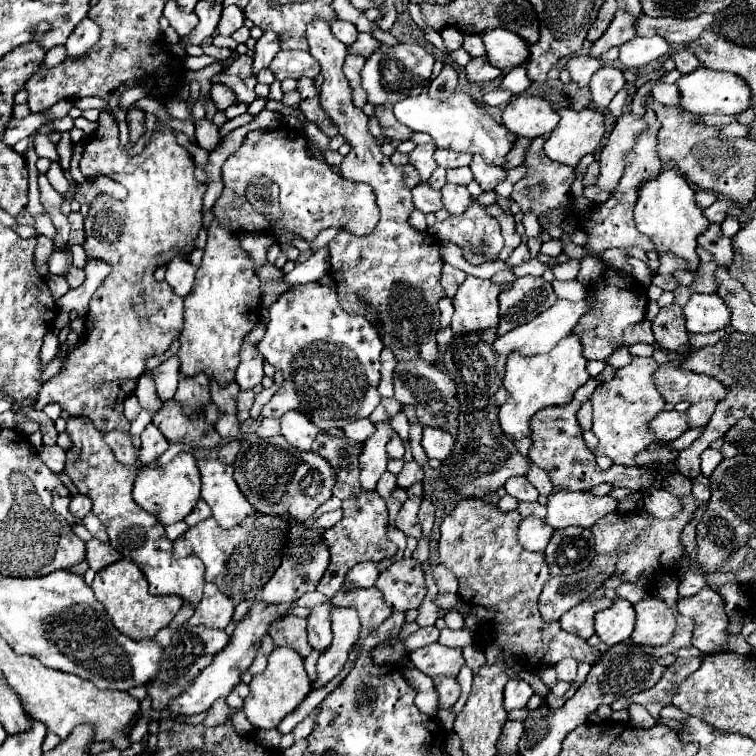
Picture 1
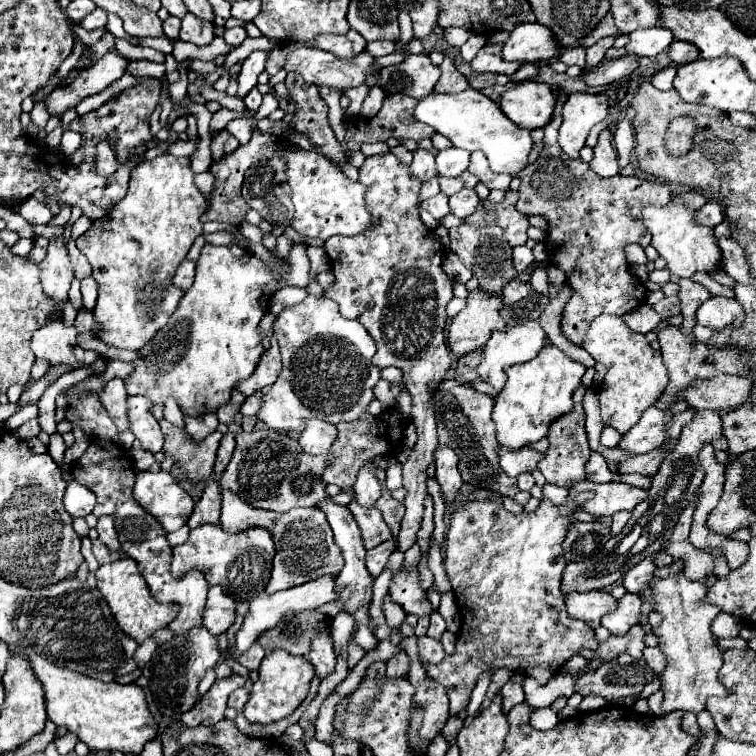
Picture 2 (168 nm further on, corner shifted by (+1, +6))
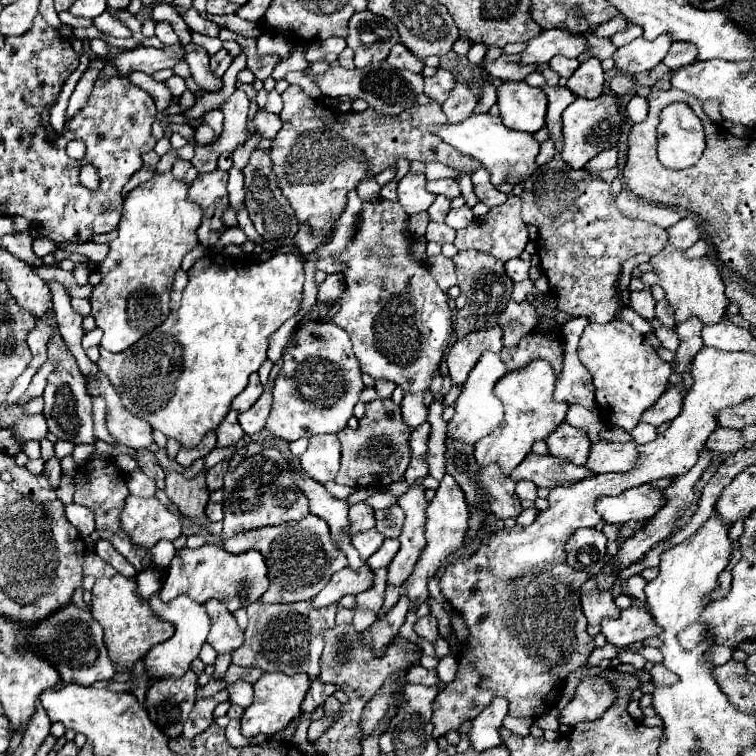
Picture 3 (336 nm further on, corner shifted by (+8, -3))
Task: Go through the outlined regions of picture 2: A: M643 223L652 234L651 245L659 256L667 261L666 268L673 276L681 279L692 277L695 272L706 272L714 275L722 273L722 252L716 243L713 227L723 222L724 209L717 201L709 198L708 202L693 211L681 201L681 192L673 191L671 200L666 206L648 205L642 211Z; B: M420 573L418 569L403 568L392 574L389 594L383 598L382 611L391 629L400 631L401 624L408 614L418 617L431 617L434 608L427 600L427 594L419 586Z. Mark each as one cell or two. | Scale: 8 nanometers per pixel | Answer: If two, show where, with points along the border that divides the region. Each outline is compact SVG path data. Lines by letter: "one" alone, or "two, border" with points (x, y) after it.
A: two, border (695, 211), (693, 220), (701, 225), (708, 225), (712, 228)
B: two, border (389, 594), (391, 599), (407, 614)

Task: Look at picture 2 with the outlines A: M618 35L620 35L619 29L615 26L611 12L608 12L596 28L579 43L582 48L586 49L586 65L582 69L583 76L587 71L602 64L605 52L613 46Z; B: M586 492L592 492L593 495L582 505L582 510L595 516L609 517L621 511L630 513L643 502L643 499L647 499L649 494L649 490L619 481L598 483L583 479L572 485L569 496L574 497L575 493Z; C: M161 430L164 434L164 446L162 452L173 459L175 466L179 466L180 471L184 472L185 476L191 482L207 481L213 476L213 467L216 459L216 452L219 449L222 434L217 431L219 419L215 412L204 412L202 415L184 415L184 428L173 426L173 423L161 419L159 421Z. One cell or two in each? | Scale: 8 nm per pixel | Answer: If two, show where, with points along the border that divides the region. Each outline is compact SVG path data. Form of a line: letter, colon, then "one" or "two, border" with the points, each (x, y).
A: two, border (615, 37), (611, 35), (605, 36), (585, 48)
B: one
C: two, border (184, 428), (194, 441), (200, 441), (208, 434), (216, 431)

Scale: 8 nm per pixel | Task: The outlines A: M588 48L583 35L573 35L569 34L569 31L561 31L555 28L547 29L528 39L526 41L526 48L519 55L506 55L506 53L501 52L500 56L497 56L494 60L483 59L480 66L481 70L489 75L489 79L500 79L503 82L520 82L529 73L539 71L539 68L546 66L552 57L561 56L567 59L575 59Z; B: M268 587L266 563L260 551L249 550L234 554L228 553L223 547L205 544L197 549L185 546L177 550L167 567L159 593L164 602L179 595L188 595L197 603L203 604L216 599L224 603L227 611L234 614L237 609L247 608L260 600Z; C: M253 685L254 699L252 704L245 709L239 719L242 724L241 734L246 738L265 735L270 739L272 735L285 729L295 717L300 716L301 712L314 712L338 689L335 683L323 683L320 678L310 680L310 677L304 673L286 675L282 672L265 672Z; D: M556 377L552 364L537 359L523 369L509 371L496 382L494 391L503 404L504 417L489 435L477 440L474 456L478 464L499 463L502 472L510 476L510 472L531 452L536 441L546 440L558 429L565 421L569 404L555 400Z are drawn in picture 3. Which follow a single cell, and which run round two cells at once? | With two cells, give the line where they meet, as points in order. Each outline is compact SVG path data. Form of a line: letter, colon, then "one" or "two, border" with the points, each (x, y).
A: two, border (519, 55), (516, 61), (520, 65), (535, 65), (538, 68)
B: one
C: two, border (311, 680), (300, 703), (301, 711)
D: one

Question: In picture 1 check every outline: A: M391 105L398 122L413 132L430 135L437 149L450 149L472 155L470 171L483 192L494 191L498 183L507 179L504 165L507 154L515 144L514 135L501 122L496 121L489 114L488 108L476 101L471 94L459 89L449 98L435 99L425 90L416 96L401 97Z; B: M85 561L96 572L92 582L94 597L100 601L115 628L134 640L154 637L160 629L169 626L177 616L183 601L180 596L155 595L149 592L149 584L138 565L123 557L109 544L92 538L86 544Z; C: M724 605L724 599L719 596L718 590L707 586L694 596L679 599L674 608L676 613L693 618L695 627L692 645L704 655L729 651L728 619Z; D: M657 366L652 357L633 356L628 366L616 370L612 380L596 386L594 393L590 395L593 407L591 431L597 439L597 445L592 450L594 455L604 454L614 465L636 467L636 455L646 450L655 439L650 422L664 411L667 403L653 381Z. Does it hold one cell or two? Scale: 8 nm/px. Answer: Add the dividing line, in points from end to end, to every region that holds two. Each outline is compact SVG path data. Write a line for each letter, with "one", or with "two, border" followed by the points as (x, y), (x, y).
A: two, border (472, 155), (479, 153), (489, 163), (503, 167)
B: two, border (123, 557), (113, 561), (96, 573)
C: one
D: one

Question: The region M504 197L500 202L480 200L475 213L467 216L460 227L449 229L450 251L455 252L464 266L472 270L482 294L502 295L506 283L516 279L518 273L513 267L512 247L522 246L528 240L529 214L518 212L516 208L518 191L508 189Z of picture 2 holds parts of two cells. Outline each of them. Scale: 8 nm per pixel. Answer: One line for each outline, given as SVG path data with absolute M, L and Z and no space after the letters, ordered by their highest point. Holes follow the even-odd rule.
M508 189L504 197L500 202L490 202L487 199L480 200L475 213L467 216L464 219L464 223L474 227L498 226L503 229L504 238L506 238L508 244L512 247L522 246L528 240L527 229L529 229L529 220L527 218L529 214L518 212L516 204L519 199L519 193L517 190Z
M463 223L460 227L449 229L450 251L455 252L466 268L472 270L472 276L478 280L478 289L482 294L502 295L503 287L518 273L513 267L512 246L504 238L503 229L498 226L474 227Z

